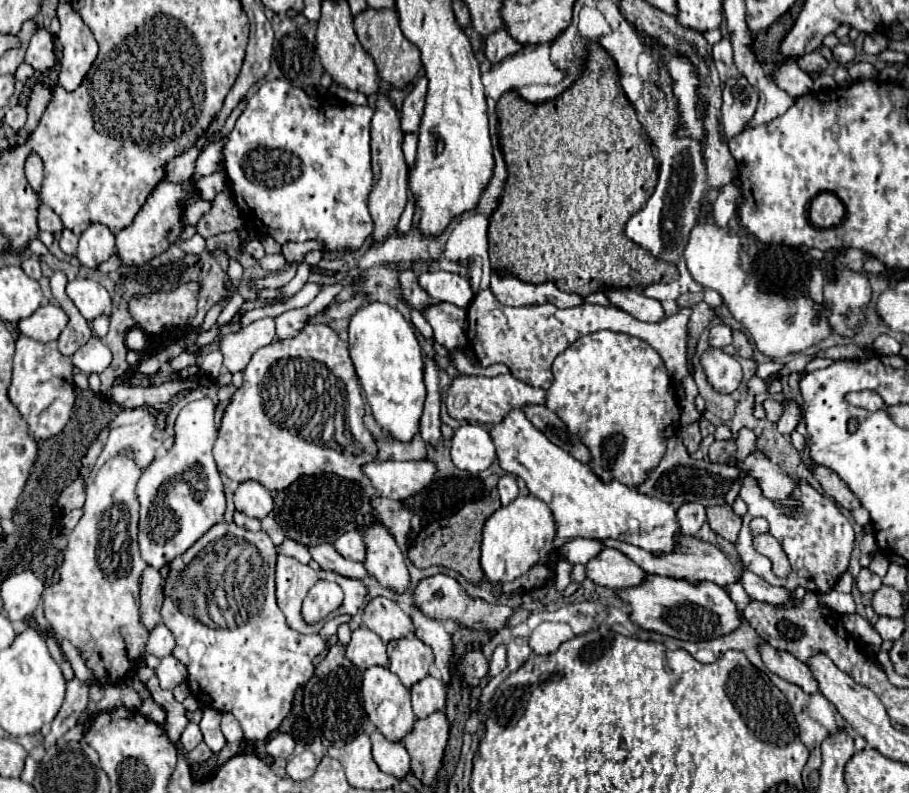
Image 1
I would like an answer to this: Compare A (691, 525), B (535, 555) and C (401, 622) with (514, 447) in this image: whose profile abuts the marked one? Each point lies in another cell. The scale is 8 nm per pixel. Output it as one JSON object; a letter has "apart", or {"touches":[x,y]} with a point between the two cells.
{"A":{"touches":[677,520]},"B":{"touches":[550,512]},"C":"apart"}

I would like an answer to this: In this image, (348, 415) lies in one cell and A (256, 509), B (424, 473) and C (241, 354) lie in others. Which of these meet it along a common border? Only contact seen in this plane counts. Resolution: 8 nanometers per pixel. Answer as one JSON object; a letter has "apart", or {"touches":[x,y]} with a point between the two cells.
{"A":{"touches":[258,482]},"B":{"touches":[364,473]},"C":{"touches":[257,350]}}

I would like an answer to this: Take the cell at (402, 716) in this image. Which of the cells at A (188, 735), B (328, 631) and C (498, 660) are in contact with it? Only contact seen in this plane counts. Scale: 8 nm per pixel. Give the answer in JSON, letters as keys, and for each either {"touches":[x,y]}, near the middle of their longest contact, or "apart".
{"A":"apart","B":"apart","C":"apart"}

